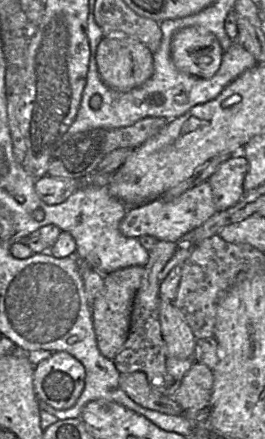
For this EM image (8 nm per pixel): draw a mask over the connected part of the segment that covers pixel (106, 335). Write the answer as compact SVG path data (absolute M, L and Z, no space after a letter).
M131 266L104 275L104 287L91 305L98 349L110 360L114 360L128 338L134 298L140 287L144 270L142 266Z

